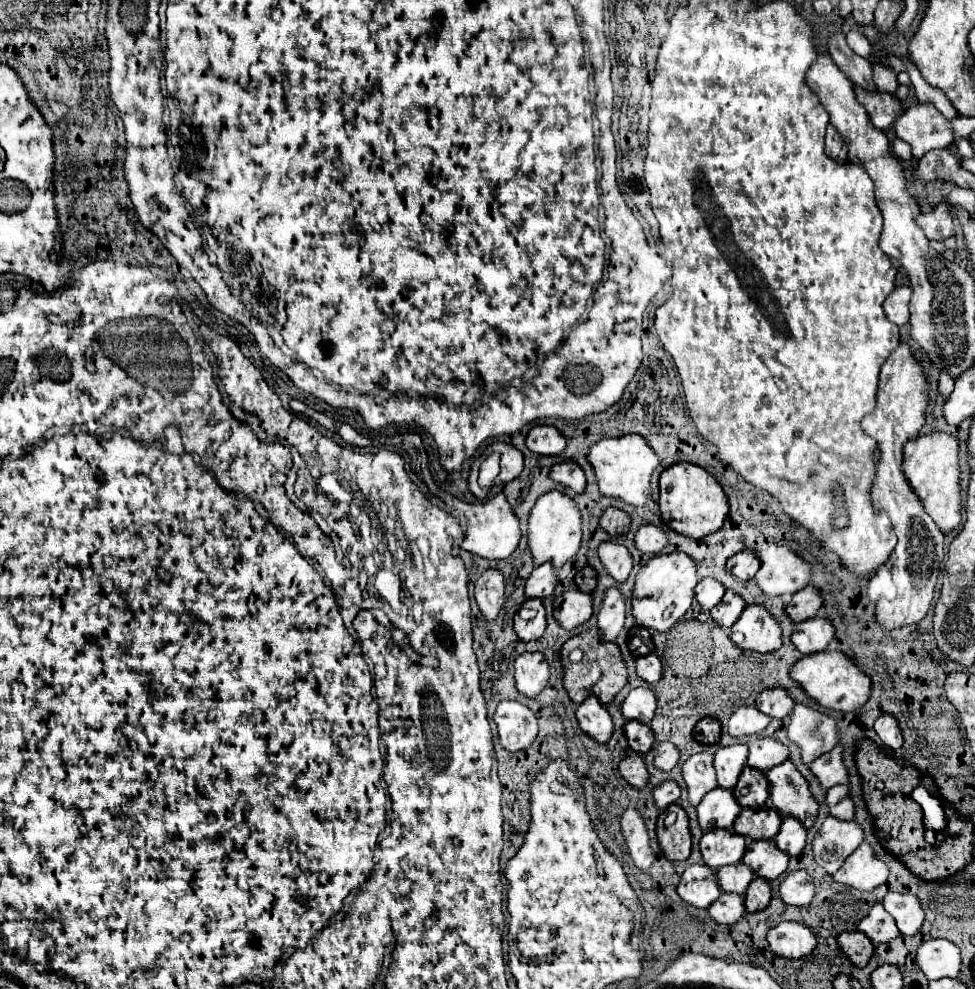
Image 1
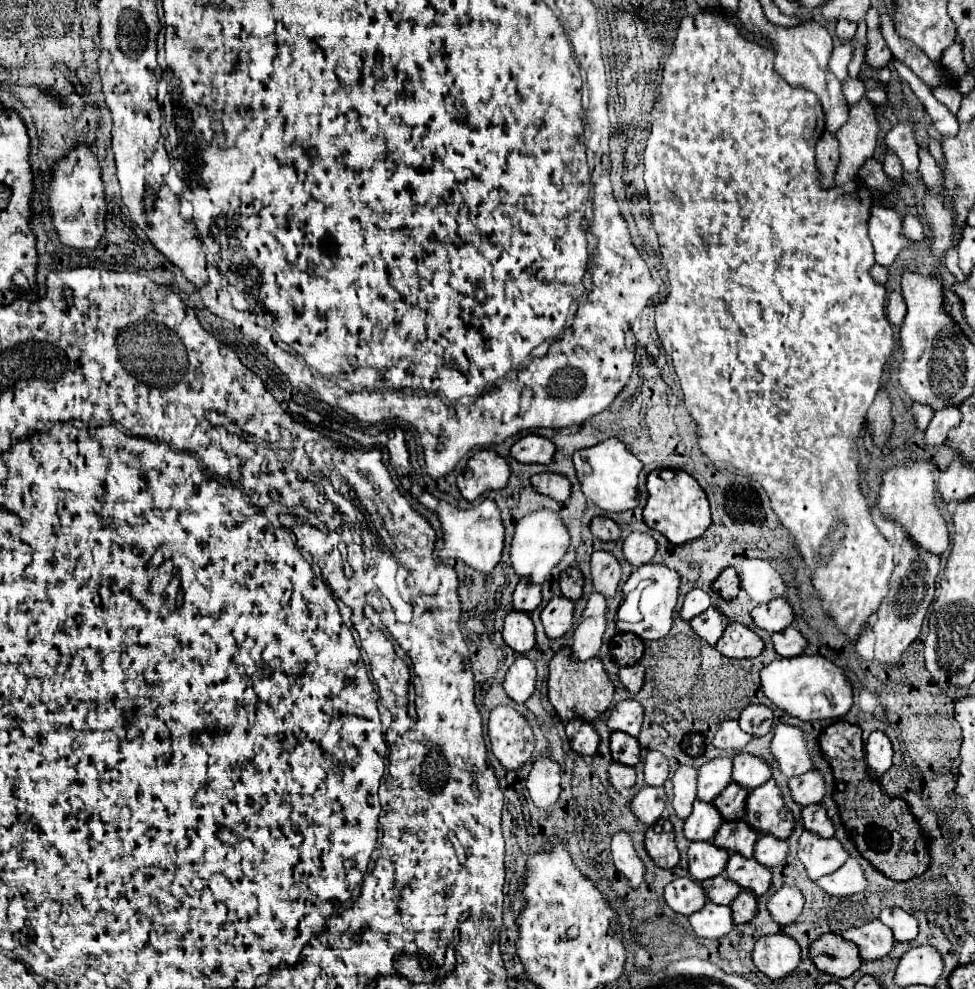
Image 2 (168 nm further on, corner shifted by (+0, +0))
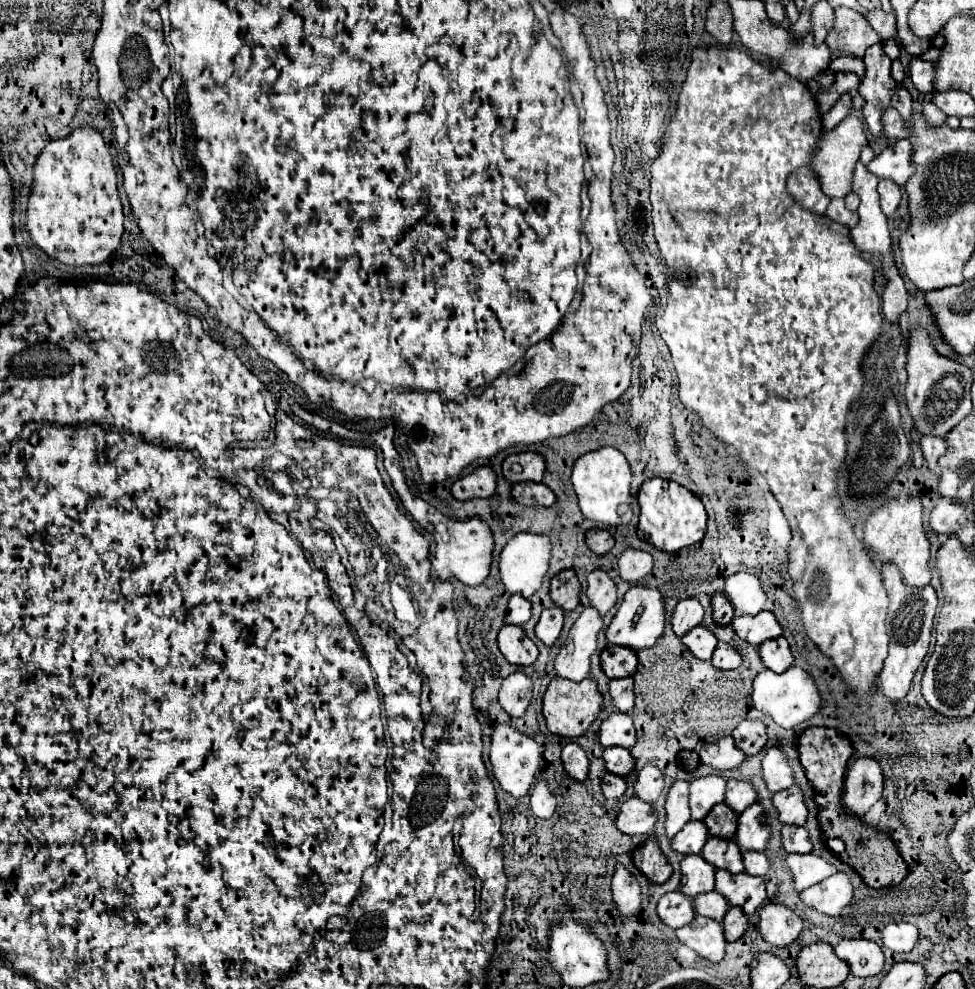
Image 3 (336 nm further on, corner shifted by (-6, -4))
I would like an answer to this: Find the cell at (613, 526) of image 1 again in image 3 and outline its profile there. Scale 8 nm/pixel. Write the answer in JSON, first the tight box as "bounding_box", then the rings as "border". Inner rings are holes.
{"bounding_box":[586,529,614,555],"border":[[[602,529],[586,531],[586,545],[596,555],[606,555],[614,547],[614,537]]]}

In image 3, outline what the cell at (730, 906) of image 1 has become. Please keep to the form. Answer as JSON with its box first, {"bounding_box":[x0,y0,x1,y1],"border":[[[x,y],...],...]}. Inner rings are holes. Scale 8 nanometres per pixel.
{"bounding_box":[676,915,726,963],"border":[[[696,915],[688,925],[676,929],[676,937],[682,945],[696,951],[702,959],[710,963],[720,963],[724,957],[726,939],[722,933],[722,923]]]}

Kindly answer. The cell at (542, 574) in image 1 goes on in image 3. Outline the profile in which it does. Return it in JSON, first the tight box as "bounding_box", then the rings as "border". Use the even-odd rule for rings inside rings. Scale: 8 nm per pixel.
{"bounding_box":[504,595,530,625],"border":[[[512,595],[508,601],[508,611],[504,615],[506,625],[524,625],[530,619],[530,601],[522,595]]]}

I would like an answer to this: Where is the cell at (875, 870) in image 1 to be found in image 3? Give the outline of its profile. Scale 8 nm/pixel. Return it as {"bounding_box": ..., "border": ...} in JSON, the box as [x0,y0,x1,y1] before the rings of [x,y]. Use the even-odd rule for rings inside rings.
{"bounding_box":[800,873,852,917],"border":[[[846,873],[830,875],[828,879],[800,891],[800,901],[824,915],[836,917],[852,899],[852,883]]]}

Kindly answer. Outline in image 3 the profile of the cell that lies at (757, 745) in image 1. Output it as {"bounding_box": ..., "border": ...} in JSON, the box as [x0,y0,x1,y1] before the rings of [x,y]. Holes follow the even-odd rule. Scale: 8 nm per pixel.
{"bounding_box":[724,781,756,813],"border":[[[728,781],[726,793],[724,793],[724,803],[734,811],[742,813],[746,807],[750,807],[756,801],[756,791],[752,789],[750,783],[746,781]]]}

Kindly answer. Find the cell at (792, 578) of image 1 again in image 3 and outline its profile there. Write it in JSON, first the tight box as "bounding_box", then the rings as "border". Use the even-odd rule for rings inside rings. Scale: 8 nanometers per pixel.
{"bounding_box":[722,571,766,615],"border":[[[740,571],[726,579],[722,587],[724,597],[730,599],[736,615],[756,615],[766,605],[766,593],[756,575]]]}

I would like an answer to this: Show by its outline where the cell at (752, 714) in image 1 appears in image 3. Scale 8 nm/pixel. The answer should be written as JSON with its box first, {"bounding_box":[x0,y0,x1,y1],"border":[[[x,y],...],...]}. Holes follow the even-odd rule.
{"bounding_box":[700,737,746,773],"border":[[[722,737],[714,745],[704,747],[700,751],[700,763],[710,765],[720,773],[736,769],[744,759],[746,759],[744,753],[738,751],[738,747],[734,745],[732,737]]]}

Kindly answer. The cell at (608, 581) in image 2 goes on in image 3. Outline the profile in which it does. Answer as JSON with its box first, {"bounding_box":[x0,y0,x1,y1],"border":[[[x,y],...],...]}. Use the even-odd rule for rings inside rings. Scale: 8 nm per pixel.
{"bounding_box":[586,571,616,615],"border":[[[592,571],[588,575],[588,589],[586,589],[586,595],[588,595],[588,601],[590,605],[600,613],[600,615],[606,615],[608,609],[614,607],[616,603],[616,585],[614,581],[608,577],[606,571]]]}

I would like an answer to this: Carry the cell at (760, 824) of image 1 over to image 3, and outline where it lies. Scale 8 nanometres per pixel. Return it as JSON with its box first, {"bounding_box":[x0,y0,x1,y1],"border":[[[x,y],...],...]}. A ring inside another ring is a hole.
{"bounding_box":[702,837,744,875],"border":[[[710,837],[708,843],[704,845],[702,857],[704,857],[708,863],[712,863],[712,867],[716,867],[716,869],[726,869],[726,871],[730,871],[732,875],[744,871],[742,853],[740,853],[740,849],[738,849],[738,845],[736,845],[734,841]]]}

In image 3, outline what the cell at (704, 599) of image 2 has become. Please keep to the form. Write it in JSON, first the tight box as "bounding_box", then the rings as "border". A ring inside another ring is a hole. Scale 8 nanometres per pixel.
{"bounding_box":[670,599,704,637],"border":[[[684,599],[680,601],[674,611],[672,611],[672,617],[670,617],[670,623],[672,623],[672,631],[682,637],[686,635],[688,631],[692,631],[692,627],[700,625],[704,619],[704,609],[702,605],[696,601],[696,599]]]}

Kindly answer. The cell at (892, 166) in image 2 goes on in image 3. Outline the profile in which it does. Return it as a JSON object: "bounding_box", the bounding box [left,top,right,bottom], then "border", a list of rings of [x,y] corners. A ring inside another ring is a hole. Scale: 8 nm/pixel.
{"bounding_box":[878,181,902,217],"border":[[[880,181],[880,183],[878,183],[878,193],[880,193],[882,211],[884,211],[886,217],[890,217],[890,215],[896,211],[900,199],[902,199],[902,191],[900,191],[900,187],[898,187],[896,183]]]}

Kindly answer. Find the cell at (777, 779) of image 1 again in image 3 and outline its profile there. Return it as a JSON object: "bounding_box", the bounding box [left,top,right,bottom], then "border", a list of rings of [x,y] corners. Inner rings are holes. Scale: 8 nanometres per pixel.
{"bounding_box":[734,803,770,851],"border":[[[754,803],[744,811],[744,815],[738,817],[734,841],[742,851],[764,851],[768,839],[770,839],[770,827],[762,817],[762,805]]]}

